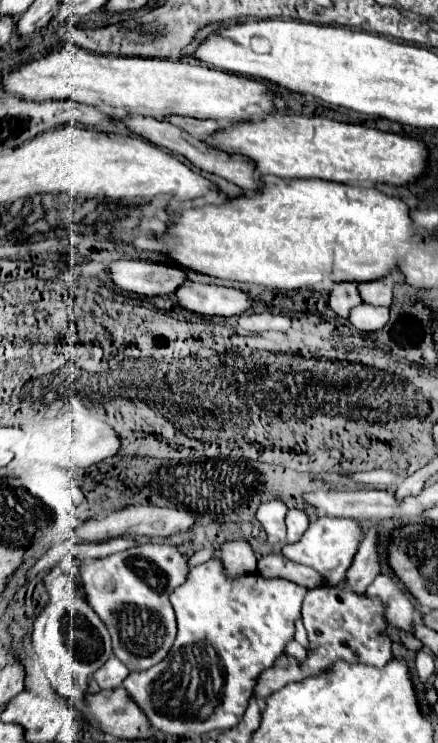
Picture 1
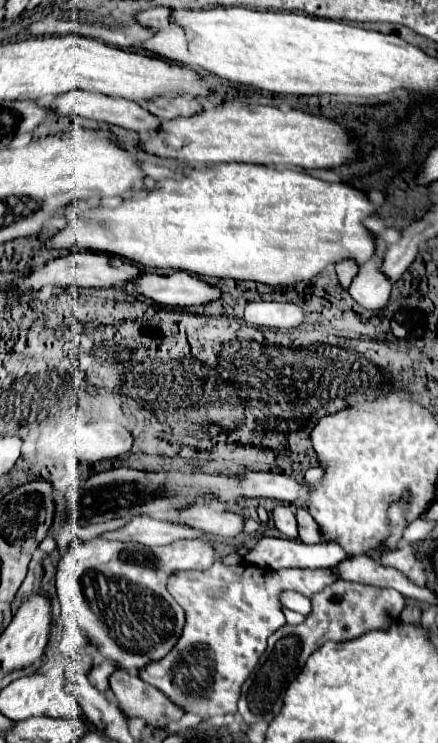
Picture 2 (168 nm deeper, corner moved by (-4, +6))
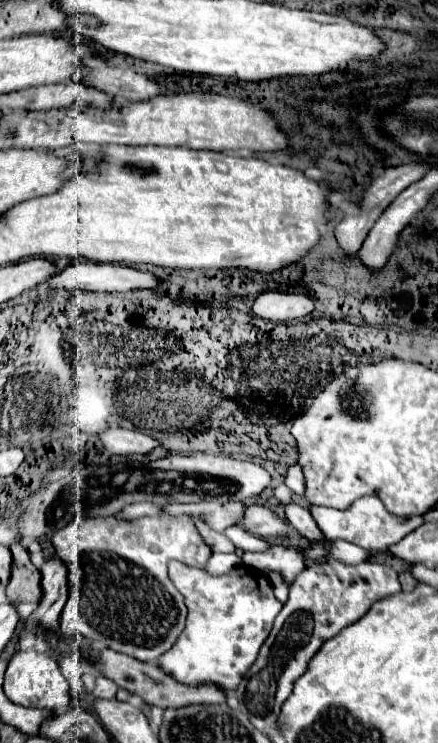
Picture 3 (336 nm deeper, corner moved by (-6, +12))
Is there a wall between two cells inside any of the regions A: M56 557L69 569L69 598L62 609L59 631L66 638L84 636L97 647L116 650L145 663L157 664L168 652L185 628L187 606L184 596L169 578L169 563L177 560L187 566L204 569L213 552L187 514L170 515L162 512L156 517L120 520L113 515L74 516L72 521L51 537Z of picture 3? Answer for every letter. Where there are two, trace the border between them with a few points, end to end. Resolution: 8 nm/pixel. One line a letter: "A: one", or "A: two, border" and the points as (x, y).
A: one

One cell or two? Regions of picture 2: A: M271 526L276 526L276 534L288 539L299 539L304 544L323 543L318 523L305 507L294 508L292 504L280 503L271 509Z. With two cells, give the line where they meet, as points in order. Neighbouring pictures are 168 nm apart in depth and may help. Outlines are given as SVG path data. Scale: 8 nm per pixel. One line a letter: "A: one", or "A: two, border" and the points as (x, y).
A: two, border (295, 508), (294, 517), (298, 538)

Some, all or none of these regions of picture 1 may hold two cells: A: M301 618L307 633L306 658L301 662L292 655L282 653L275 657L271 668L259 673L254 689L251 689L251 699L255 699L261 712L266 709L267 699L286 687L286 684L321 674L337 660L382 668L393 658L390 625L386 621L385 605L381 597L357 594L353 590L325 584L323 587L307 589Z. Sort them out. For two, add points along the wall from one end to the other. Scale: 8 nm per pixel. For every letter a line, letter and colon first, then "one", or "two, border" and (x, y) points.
A: one

